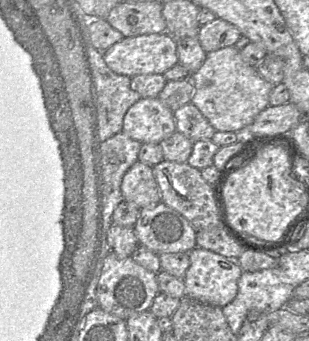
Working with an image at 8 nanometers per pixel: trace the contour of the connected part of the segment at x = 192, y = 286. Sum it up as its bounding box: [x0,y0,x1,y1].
[183,246,243,308]

